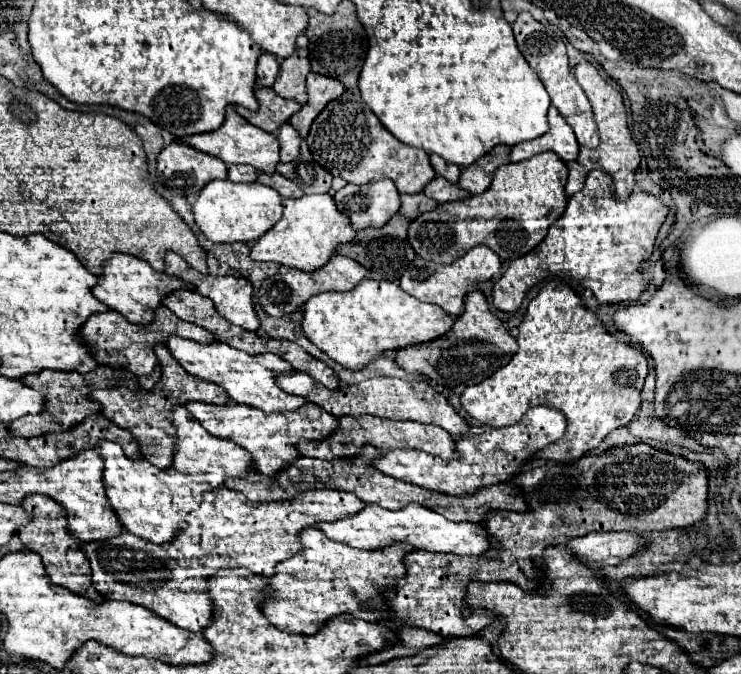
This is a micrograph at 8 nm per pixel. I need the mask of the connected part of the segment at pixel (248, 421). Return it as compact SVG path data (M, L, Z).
M192 401L192 403L186 403L186 409L196 415L196 419L202 423L202 427L212 433L214 437L220 437L220 439L230 439L234 443L238 443L240 447L244 447L252 459L254 459L254 465L256 465L256 471L262 473L262 475L274 475L276 471L284 469L286 465L294 463L296 457L300 457L300 453L296 451L296 445L306 439L306 441L316 441L316 439L324 439L328 437L336 427L340 427L338 419L334 415L330 415L328 411L324 411L322 407L318 405L312 405L312 403L306 403L304 407L300 407L298 411L292 411L292 413L264 413L260 409L254 409L254 407L248 407L248 405L210 405L210 403L198 403L198 401Z

